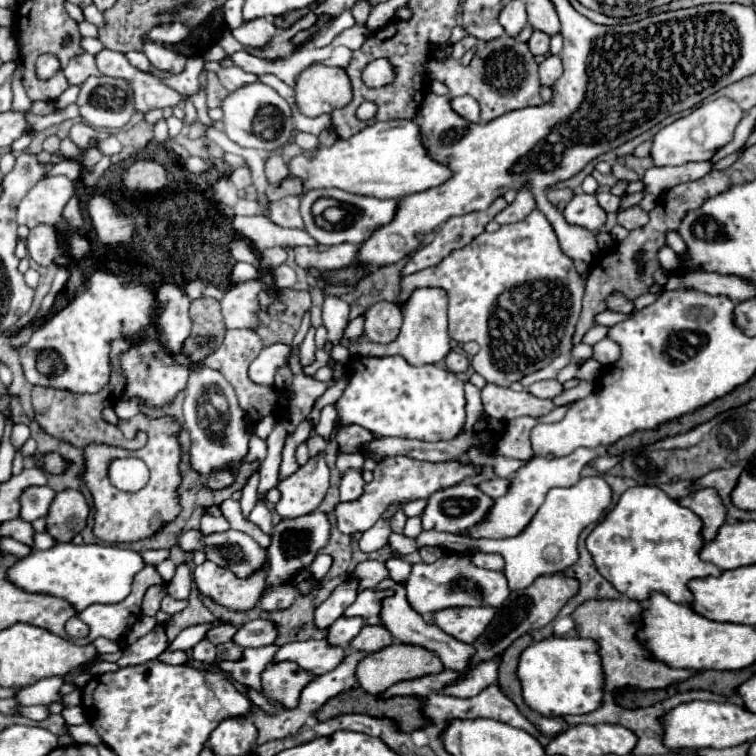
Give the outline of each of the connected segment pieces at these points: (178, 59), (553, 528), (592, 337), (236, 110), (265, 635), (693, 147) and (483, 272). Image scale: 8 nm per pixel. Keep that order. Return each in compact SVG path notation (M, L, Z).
M145 41L145 49L143 53L147 55L149 63L159 69L159 71L169 71L169 73L181 73L185 69L185 63L187 63L187 57L171 51L171 49L165 49L161 43L151 43L151 41Z
M585 477L577 485L569 489L551 489L547 493L545 503L539 507L531 523L521 531L517 537L509 539L471 539L463 535L453 533L439 533L439 531L423 531L419 537L405 537L401 533L391 533L389 545L393 549L393 555L411 553L421 547L441 547L457 553L467 551L483 551L483 553L499 553L505 559L505 577L509 581L509 589L525 589L529 587L537 577L541 575L553 575L565 571L565 567L571 567L577 559L577 539L579 533L601 519L603 511L611 503L611 487L601 477Z
M593 327L593 329L589 329L585 335L583 335L583 343L587 343L587 345L595 345L597 341L601 341L603 337L607 335L607 327Z
M251 83L239 87L237 91L231 91L221 101L221 111L223 111L221 121L223 121L225 135L241 147L275 151L287 143L293 131L293 119L287 101L275 89L263 83Z
M255 619L245 623L241 629L237 629L237 633L233 635L233 643L237 643L239 647L263 647L263 645L271 645L277 637L277 627L273 621L265 621L265 619Z
M719 97L715 101L703 103L689 115L659 129L659 133L653 137L651 159L655 165L685 165L687 161L711 159L717 153L717 149L721 149L733 139L735 127L741 121L741 117L743 117L743 109L727 97Z
M535 209L531 211L523 221L517 221L513 225L503 225L499 231L495 233L483 233L479 235L473 243L469 243L467 247L459 249L459 251L453 251L449 257L445 257L439 265L435 267L429 267L425 271L419 271L415 275L409 275L401 281L401 293L399 293L399 307L401 303L405 303L405 299L409 299L409 291L415 291L417 287L441 287L447 291L447 297L449 297L449 337L455 339L455 341L475 341L479 343L481 351L473 357L473 367L479 375L485 377L485 381L489 383L495 383L495 385L501 385L501 387L509 387L511 383L523 379L525 375L533 373L533 371L539 371L543 367L547 367L557 355L563 353L563 349L571 349L571 339L573 339L573 333L575 333L575 323L579 319L579 313L581 313L581 299L583 299L583 293L585 293L585 283L581 279L581 275L575 271L573 267L573 261L561 251L559 247L559 241L557 241L557 235L551 227L551 223L547 221L547 217Z

